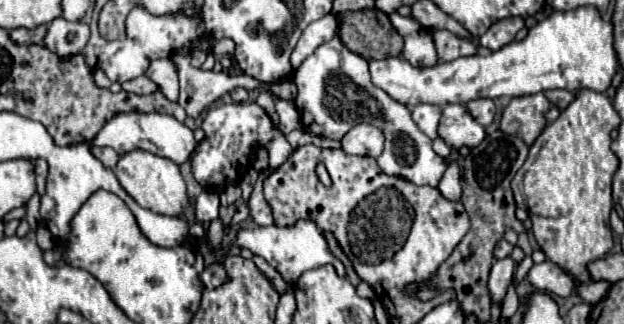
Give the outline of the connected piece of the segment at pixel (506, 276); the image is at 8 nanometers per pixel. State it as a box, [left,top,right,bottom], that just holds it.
[490,258,514,302]

